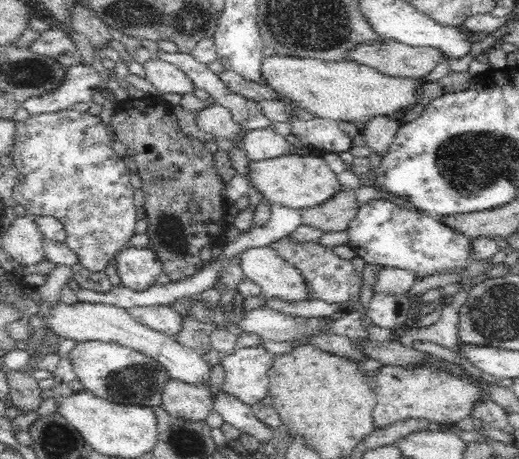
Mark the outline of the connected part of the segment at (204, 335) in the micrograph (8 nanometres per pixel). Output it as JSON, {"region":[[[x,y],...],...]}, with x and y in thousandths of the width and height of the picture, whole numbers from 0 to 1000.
{"region":[[[358,691],[351,702],[351,719],[335,728],[339,745],[374,760],[382,771],[397,771],[408,763],[407,728],[422,706],[385,702],[370,691]]]}

